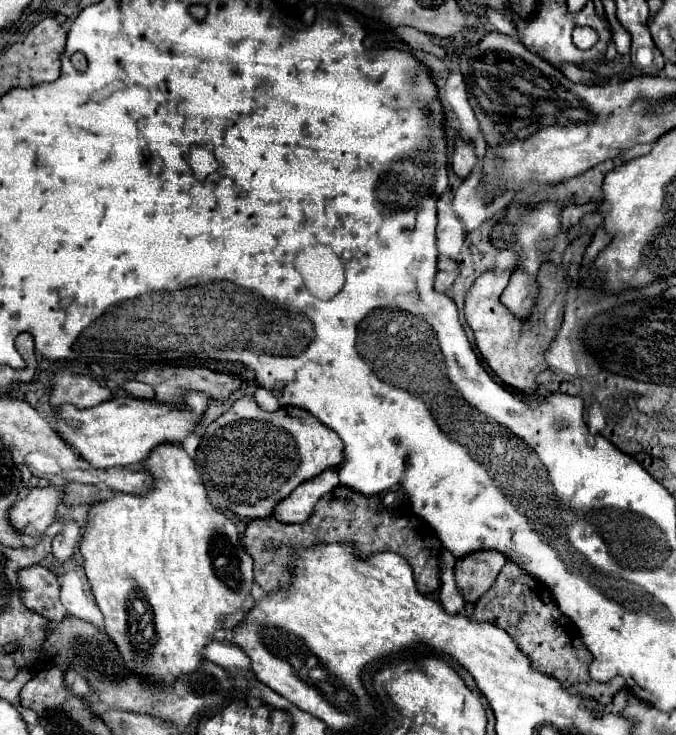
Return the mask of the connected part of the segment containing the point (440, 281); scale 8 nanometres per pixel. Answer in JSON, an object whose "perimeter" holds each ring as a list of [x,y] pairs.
{"perimeter":[[[446,255],[438,257],[438,275],[436,275],[436,291],[448,291],[454,283],[454,279],[458,277],[460,269],[458,263]]]}

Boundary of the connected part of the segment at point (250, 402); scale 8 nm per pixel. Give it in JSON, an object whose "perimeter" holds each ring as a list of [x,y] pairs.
{"perimeter":[[[244,395],[210,423],[208,435],[202,437],[196,451],[196,465],[210,503],[248,519],[270,517],[276,505],[300,483],[316,477],[326,467],[338,467],[342,461],[342,439],[312,413],[298,407],[280,407],[268,413],[258,407],[254,395]]]}

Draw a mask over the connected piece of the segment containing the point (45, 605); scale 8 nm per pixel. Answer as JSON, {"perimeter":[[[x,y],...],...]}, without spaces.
{"perimeter":[[[32,565],[18,571],[18,581],[22,587],[22,601],[30,611],[60,623],[70,613],[60,603],[60,583],[58,577],[44,565]]]}

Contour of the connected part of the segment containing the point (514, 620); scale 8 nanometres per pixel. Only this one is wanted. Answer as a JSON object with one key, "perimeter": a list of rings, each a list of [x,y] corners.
{"perimeter":[[[508,561],[502,567],[492,589],[488,589],[480,599],[490,599],[490,601],[476,605],[474,619],[488,621],[504,629],[516,641],[516,645],[530,657],[532,665],[538,671],[556,677],[570,693],[582,693],[586,697],[594,697],[600,705],[606,707],[612,703],[612,697],[626,687],[624,677],[614,677],[606,683],[600,683],[588,675],[592,653],[582,643],[576,625],[558,609],[550,589],[532,575],[528,575],[520,565]]]}

